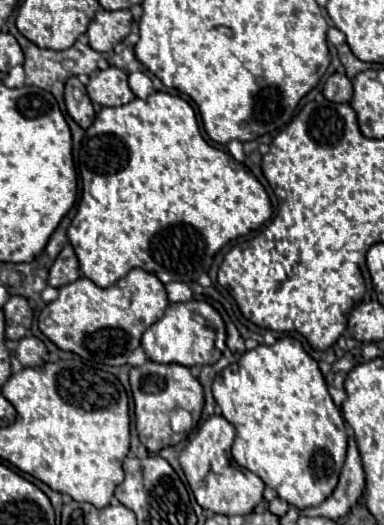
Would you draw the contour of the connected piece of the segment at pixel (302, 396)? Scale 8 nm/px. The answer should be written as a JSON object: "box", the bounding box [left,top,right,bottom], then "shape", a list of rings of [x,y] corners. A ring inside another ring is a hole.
{"box":[212,336,348,508],"shape":[[[284,336],[272,346],[260,344],[248,350],[238,362],[216,374],[212,394],[222,408],[222,416],[236,428],[232,458],[242,468],[260,476],[268,488],[274,488],[282,500],[296,508],[318,506],[332,494],[346,458],[348,436],[342,414],[328,394],[318,362],[304,350],[302,342]]]}

